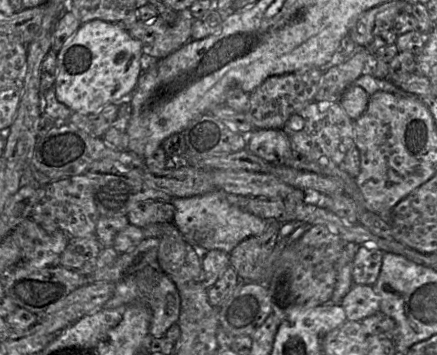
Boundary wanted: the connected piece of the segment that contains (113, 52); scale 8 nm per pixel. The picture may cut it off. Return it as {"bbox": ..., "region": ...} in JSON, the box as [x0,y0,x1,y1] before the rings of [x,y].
{"bbox":[53,19,143,114],"region":[[[100,19],[82,23],[57,52],[53,85],[56,99],[72,112],[80,114],[95,113],[106,105],[117,103],[123,96],[134,91],[138,78],[143,72],[140,64],[142,54],[141,42],[121,27]]]}

